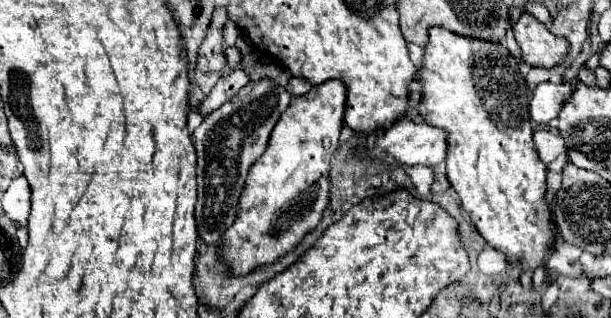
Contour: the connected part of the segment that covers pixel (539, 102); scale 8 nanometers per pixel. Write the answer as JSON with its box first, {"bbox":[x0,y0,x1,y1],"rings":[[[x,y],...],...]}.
{"bbox":[530,82,572,124],"rings":[[[568,82],[538,84],[532,90],[530,120],[536,124],[550,124],[554,118],[558,118],[558,112],[562,110],[562,104],[570,98],[570,94],[572,86]]]}

